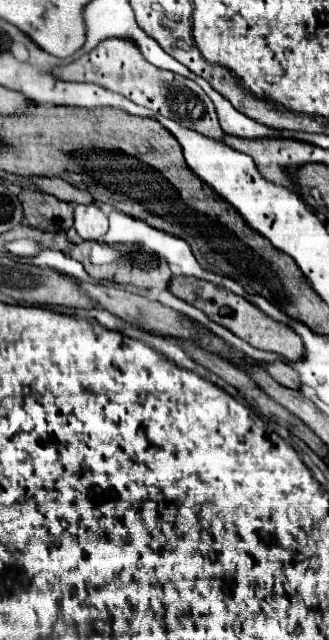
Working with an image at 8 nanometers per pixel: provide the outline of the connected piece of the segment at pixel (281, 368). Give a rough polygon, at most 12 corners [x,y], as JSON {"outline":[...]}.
{"outline":[[284,361],[268,363],[266,371],[284,387],[300,389],[300,375]]}

